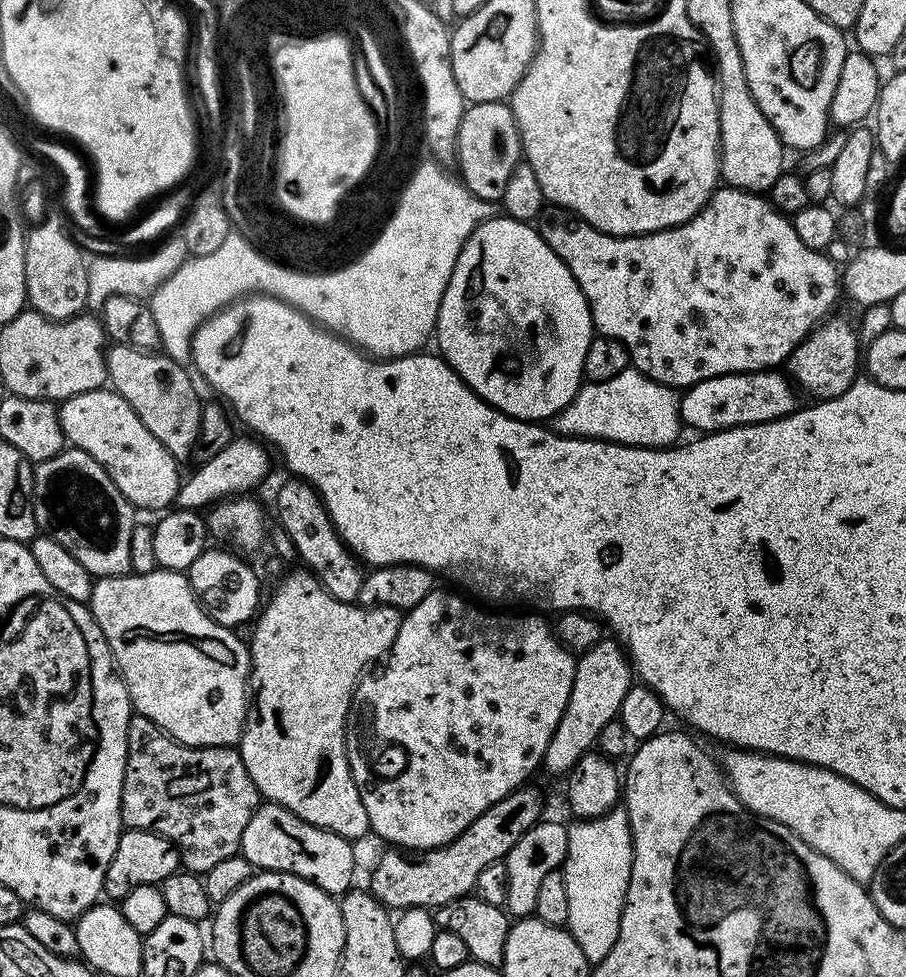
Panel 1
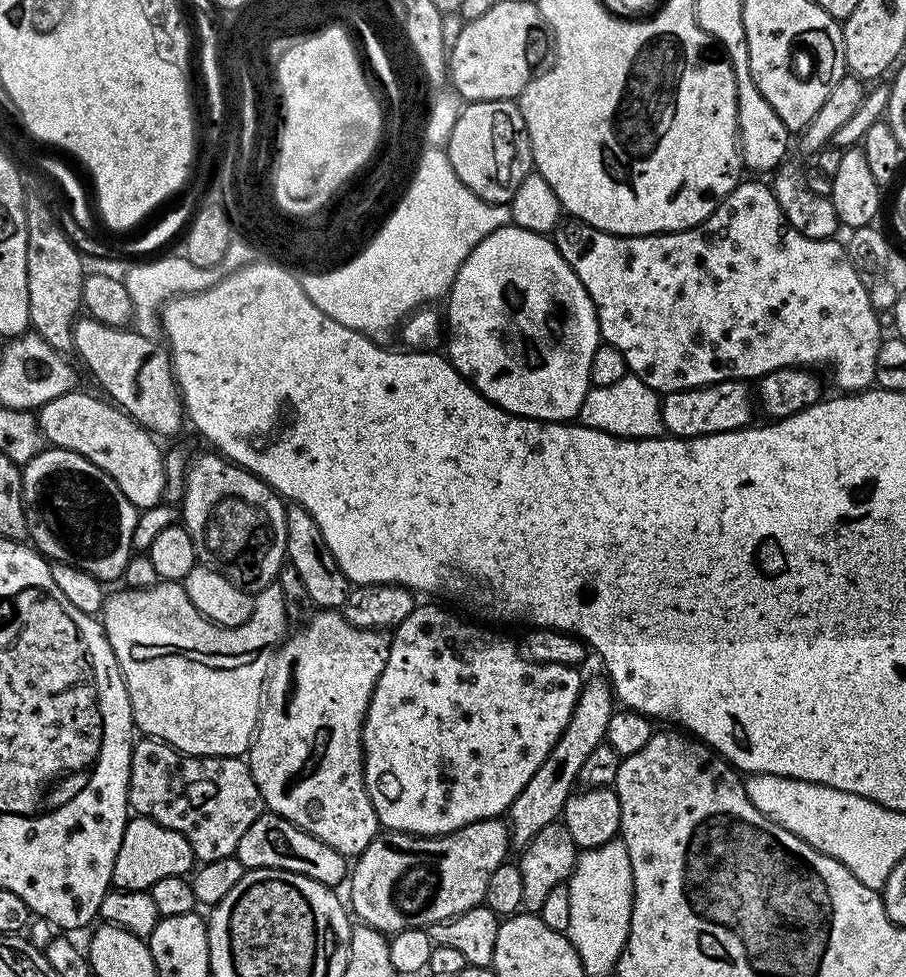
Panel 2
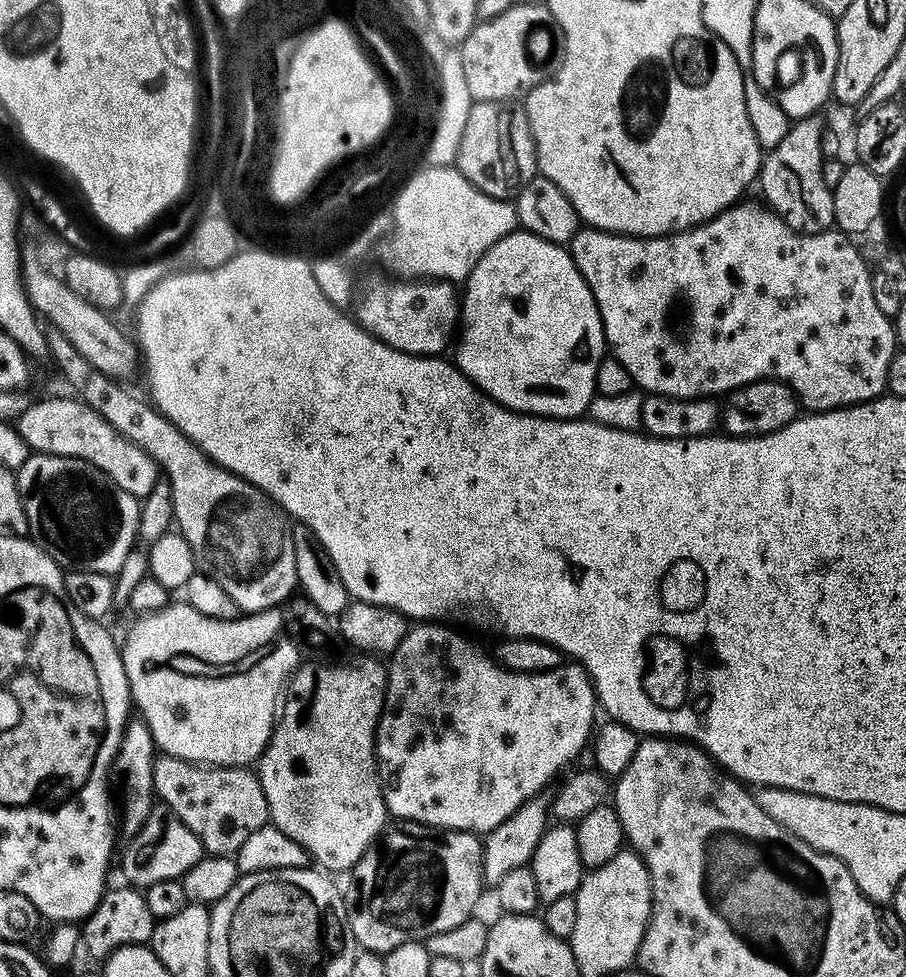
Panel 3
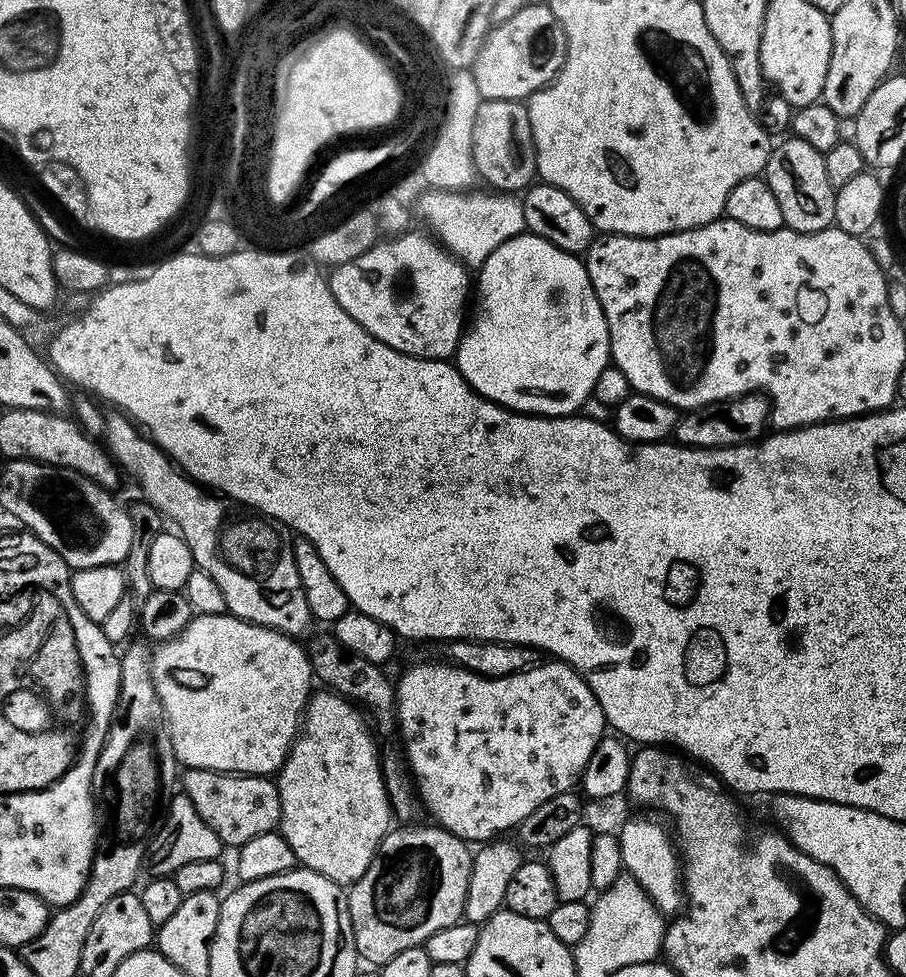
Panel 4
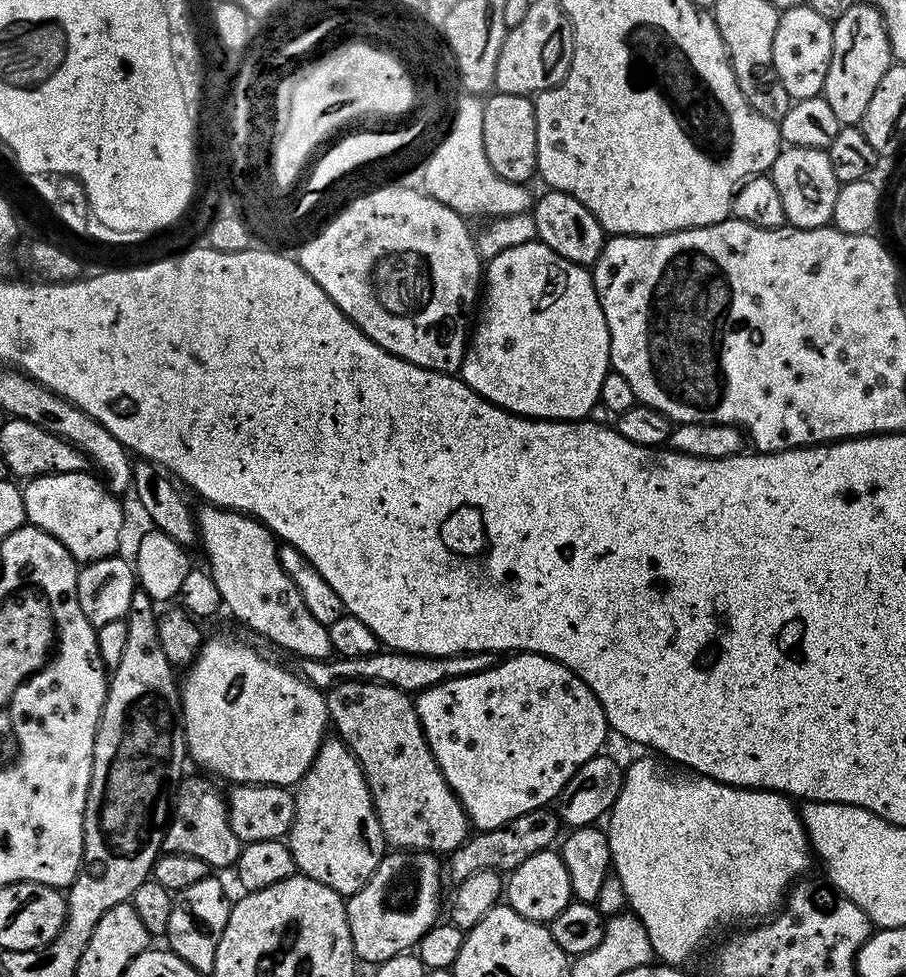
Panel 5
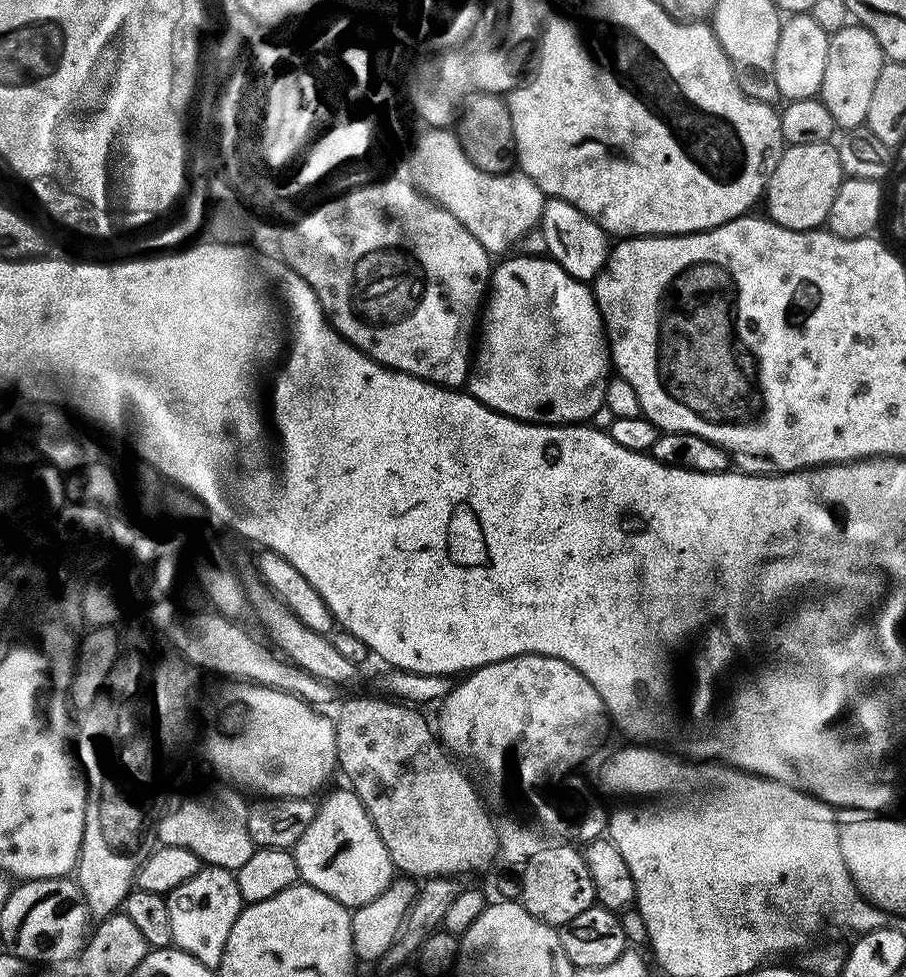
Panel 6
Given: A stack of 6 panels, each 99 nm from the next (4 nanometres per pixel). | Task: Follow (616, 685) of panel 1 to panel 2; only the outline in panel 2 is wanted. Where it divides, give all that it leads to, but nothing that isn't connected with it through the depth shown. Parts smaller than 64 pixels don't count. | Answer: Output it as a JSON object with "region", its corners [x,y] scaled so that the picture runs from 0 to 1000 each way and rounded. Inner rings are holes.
{"region":[[[670,695],[653,696],[650,700],[648,697],[640,705],[634,731],[629,739],[625,739],[625,747],[620,747],[616,759],[611,759],[611,768],[603,772],[603,780],[594,784],[589,796],[585,796],[581,805],[576,805],[576,813],[572,813],[572,817],[567,817],[567,821],[561,826],[558,842],[566,865],[583,864],[585,858],[589,858],[594,850],[598,850],[598,845],[607,845],[619,838],[621,827],[637,806],[647,775],[656,769],[656,764],[668,760],[670,743],[677,730],[678,709]]]}

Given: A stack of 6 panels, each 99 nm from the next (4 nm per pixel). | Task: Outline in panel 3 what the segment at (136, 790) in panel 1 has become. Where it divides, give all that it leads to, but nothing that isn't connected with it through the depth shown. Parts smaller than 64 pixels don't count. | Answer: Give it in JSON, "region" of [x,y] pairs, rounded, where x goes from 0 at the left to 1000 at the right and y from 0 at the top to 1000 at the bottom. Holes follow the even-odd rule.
{"region":[[[177,772],[170,780],[170,809],[171,818],[219,854],[219,862],[223,862],[226,873],[232,876],[259,877],[267,862],[280,850],[297,842],[289,800],[274,784],[226,784]]]}

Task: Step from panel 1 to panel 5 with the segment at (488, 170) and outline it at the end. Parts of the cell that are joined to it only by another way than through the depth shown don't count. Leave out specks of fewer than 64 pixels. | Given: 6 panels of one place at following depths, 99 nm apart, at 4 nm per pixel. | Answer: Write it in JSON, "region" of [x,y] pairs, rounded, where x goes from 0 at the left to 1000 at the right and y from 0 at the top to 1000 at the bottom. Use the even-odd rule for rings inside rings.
{"region":[[[547,94],[534,102],[532,145],[546,178],[564,187],[582,189],[592,175],[592,107],[584,99]]]}

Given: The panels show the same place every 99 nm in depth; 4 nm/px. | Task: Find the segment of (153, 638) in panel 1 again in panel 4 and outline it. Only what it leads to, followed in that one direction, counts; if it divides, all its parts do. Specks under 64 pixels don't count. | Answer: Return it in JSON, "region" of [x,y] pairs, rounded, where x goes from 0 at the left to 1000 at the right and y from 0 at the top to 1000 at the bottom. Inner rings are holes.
{"region":[[[255,628],[245,631],[213,629],[198,651],[173,658],[167,664],[166,691],[168,694],[168,705],[171,706],[181,728],[181,738],[185,741],[185,750],[190,756],[190,767],[195,779],[204,787],[226,786],[237,790],[259,790],[266,794],[299,795],[301,792],[308,791],[309,786],[313,782],[313,777],[318,775],[318,769],[322,766],[322,758],[327,756],[333,744],[336,727],[341,711],[347,704],[344,678],[340,675],[337,660],[331,660],[331,657],[328,657],[321,651],[312,651],[310,647],[304,647],[301,643],[273,639],[272,636],[265,635]]]}

